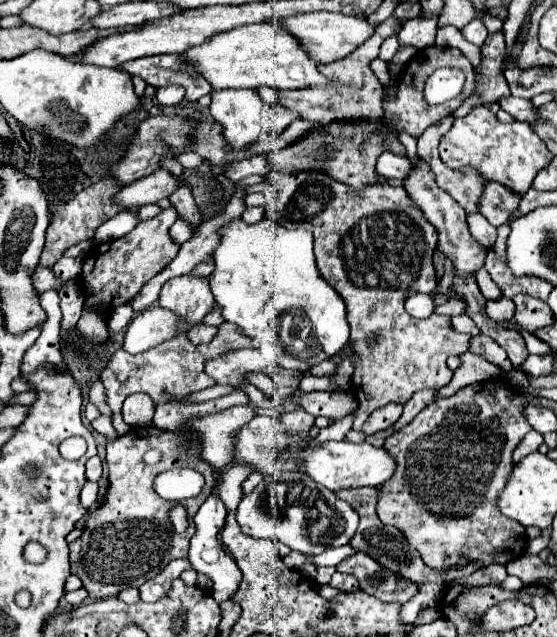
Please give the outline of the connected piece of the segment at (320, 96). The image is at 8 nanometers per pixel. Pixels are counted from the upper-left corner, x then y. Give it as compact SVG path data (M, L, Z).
M388 17L384 23L376 27L376 37L370 37L356 49L356 53L328 63L320 65L320 71L332 81L332 87L324 89L302 89L302 91L276 91L268 87L260 87L260 95L266 103L280 103L290 109L298 109L300 113L306 113L304 119L320 125L328 125L328 121L372 121L372 123L382 123L382 83L376 81L376 75L370 69L370 63L378 57L380 45L384 39L396 35L402 29L402 23L396 17Z

